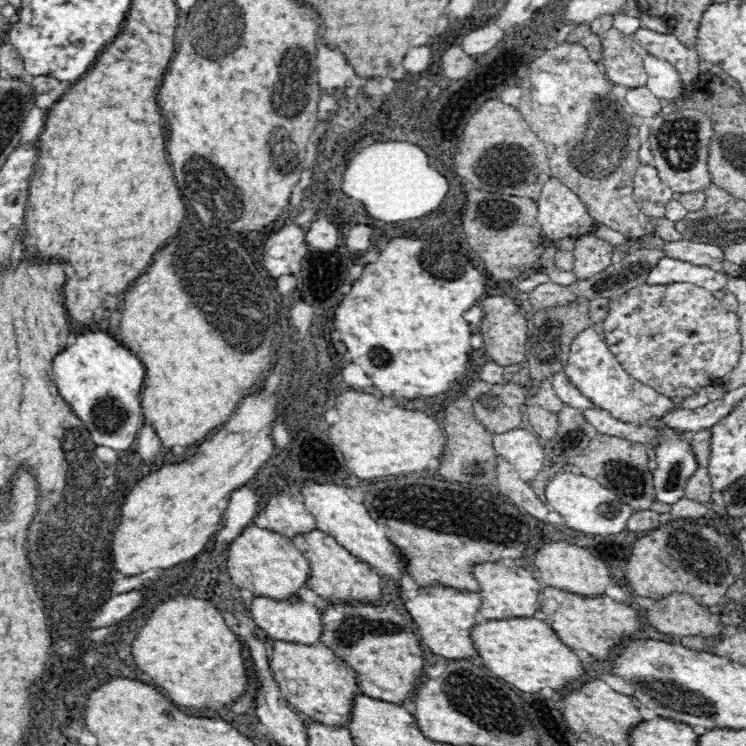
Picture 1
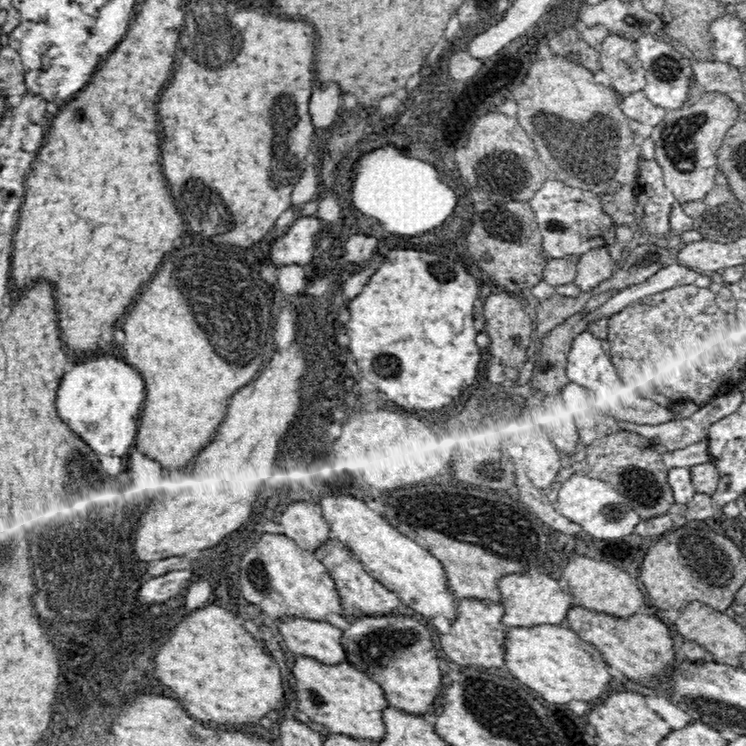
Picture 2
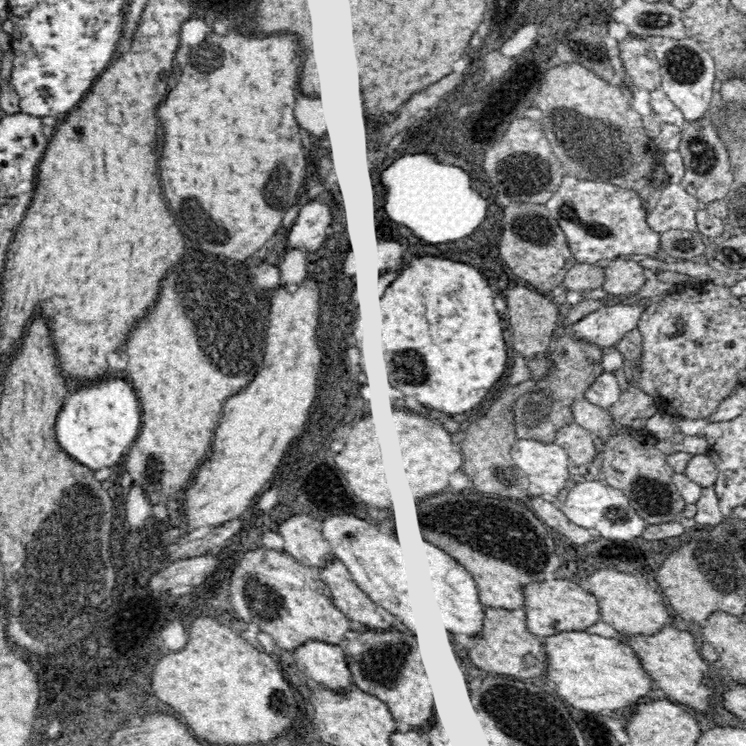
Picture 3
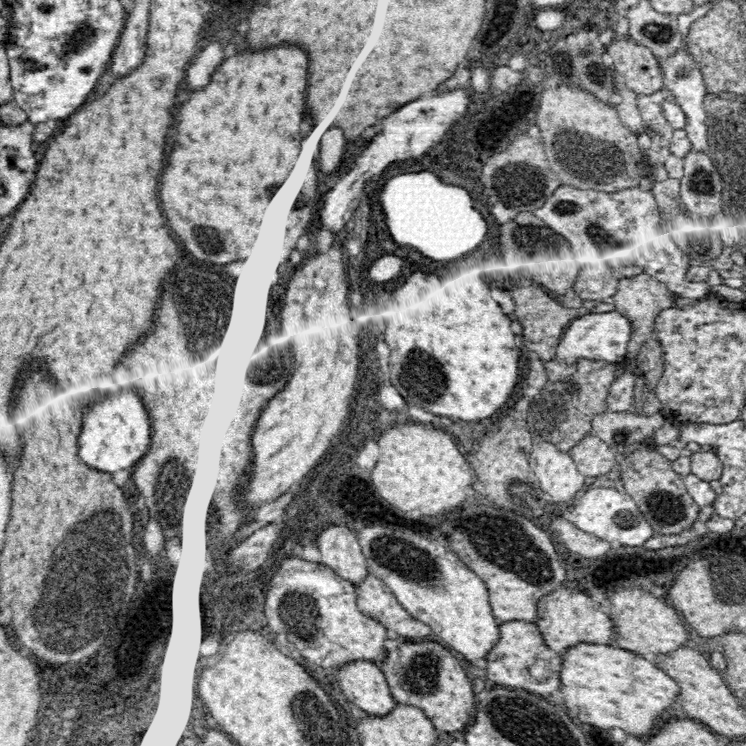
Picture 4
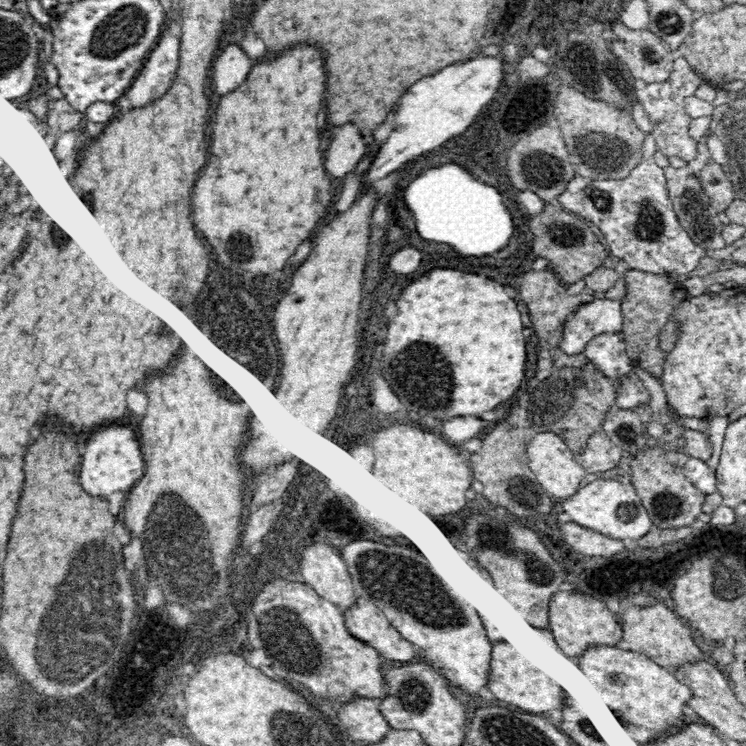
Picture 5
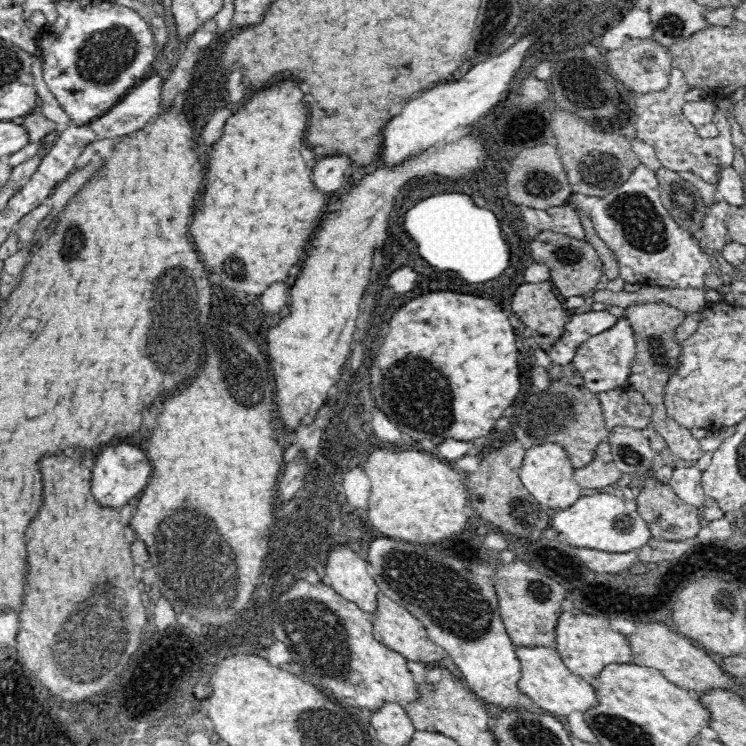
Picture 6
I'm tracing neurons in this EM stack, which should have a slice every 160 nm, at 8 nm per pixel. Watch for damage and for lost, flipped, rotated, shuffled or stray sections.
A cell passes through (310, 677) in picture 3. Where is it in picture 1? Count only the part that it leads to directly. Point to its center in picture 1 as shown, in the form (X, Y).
(296, 622)

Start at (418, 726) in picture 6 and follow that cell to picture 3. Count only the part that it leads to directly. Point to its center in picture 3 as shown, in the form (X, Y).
(393, 667)

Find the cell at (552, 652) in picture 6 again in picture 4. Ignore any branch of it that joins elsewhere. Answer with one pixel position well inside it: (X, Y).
(522, 661)

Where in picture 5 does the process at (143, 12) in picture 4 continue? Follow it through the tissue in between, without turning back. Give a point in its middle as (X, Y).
(154, 81)

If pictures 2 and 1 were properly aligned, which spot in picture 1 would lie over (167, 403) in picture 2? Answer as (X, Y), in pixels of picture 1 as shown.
(173, 401)

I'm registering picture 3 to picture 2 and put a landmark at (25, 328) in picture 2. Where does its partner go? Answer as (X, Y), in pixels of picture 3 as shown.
(23, 328)

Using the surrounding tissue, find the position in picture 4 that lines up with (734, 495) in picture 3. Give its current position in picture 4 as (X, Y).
(740, 498)

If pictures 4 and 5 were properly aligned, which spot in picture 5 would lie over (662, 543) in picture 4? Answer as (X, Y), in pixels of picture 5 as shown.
(657, 533)

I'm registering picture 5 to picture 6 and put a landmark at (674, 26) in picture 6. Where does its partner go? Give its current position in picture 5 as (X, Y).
(680, 20)

